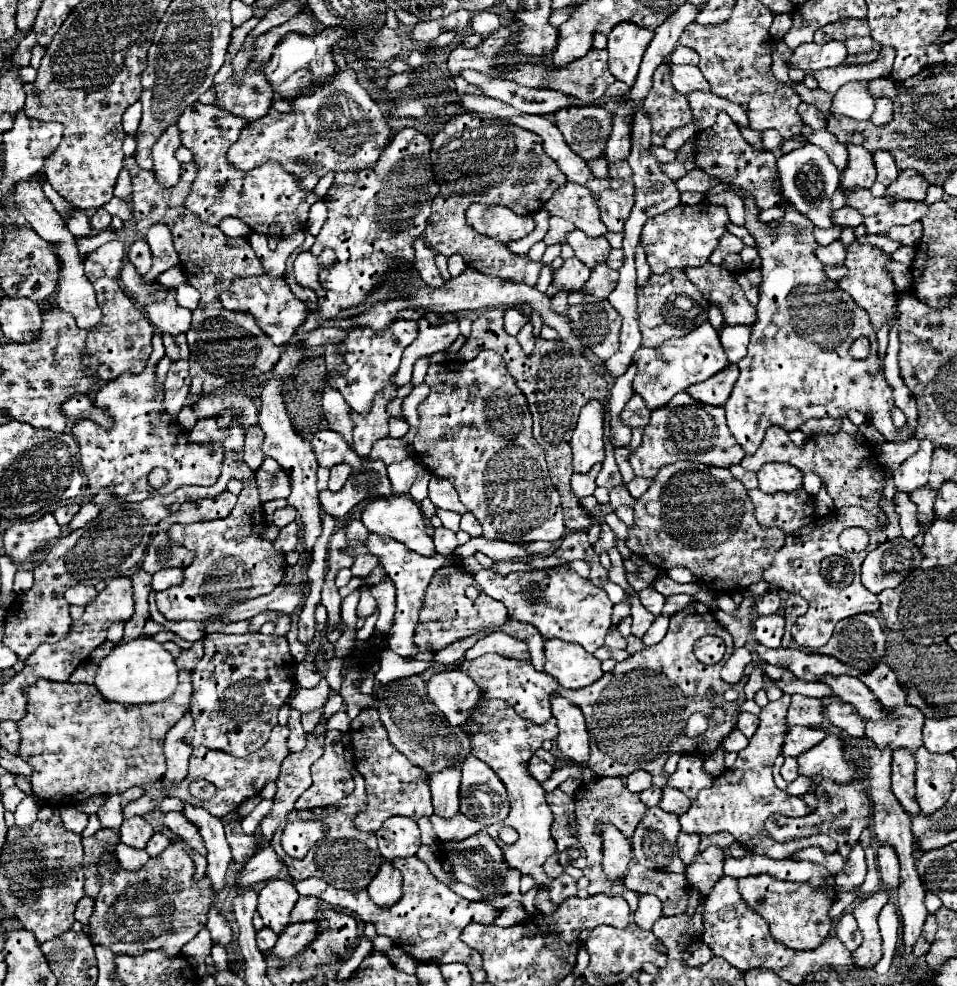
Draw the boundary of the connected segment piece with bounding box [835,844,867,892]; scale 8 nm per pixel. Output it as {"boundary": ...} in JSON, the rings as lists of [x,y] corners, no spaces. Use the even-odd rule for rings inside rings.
{"boundary":[[[857,844],[857,846],[853,848],[853,852],[849,854],[847,866],[843,868],[843,872],[839,872],[839,874],[835,876],[837,890],[839,890],[839,892],[855,890],[855,888],[865,880],[865,874],[867,874],[865,852],[863,852],[863,848]]]}

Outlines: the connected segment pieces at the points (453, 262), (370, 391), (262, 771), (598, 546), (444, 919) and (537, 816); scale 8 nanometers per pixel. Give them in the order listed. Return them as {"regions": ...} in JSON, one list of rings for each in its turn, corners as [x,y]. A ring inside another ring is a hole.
{"regions":[[[[455,254],[455,256],[449,256],[449,258],[447,258],[447,264],[452,277],[458,276],[461,272],[465,271],[465,268],[467,268],[467,264],[463,262],[463,258],[457,256],[457,254]]],[[[395,320],[387,330],[381,330],[381,332],[373,332],[369,328],[355,328],[343,340],[343,344],[347,346],[347,352],[343,356],[349,366],[347,376],[333,376],[333,378],[327,376],[325,380],[331,382],[331,386],[343,394],[343,398],[351,410],[355,410],[359,414],[367,414],[371,410],[373,396],[387,382],[391,382],[391,376],[393,376],[395,368],[399,366],[405,346],[409,346],[415,336],[417,336],[417,322],[413,322],[413,320]]],[[[277,724],[277,726],[273,728],[271,738],[267,740],[267,744],[265,744],[259,752],[255,752],[255,754],[251,754],[251,756],[247,756],[247,758],[235,758],[235,756],[231,756],[231,754],[227,754],[227,752],[221,752],[221,750],[217,752],[217,750],[209,750],[209,748],[197,748],[197,750],[193,752],[191,760],[189,760],[187,778],[183,778],[181,782],[177,782],[177,786],[163,786],[163,792],[165,792],[167,796],[181,798],[183,802],[191,802],[193,806],[205,808],[205,810],[211,812],[213,816],[223,818],[223,816],[227,816],[229,812],[235,812],[237,806],[239,806],[243,800],[259,794],[261,788],[263,788],[269,780],[275,780],[275,778],[279,776],[279,766],[281,766],[283,758],[289,754],[287,744],[285,744],[285,742],[287,742],[287,736],[289,736],[289,728]],[[195,778],[203,778],[203,780],[213,782],[213,784],[217,786],[217,794],[215,794],[211,800],[207,800],[207,802],[201,802],[201,800],[197,800],[197,798],[191,798],[191,794],[189,794],[187,788],[189,788],[191,780],[195,780]]],[[[603,522],[603,524],[601,524],[601,536],[599,536],[599,540],[595,542],[595,546],[593,546],[593,548],[595,548],[595,552],[597,552],[597,554],[601,554],[603,550],[615,548],[615,544],[617,544],[617,542],[615,542],[615,534],[613,534],[613,532],[611,532],[611,528]]],[[[415,856],[395,858],[393,866],[397,870],[401,870],[401,874],[403,874],[403,898],[395,906],[383,908],[383,910],[371,902],[367,890],[337,890],[317,878],[293,882],[293,886],[297,888],[299,894],[317,896],[337,908],[355,912],[363,922],[373,922],[381,936],[389,936],[395,946],[399,946],[405,954],[411,954],[417,962],[423,962],[423,964],[429,962],[429,964],[439,964],[439,966],[449,964],[449,962],[465,962],[467,966],[483,968],[481,954],[469,948],[459,939],[461,930],[469,922],[493,924],[495,918],[501,916],[501,912],[493,910],[485,902],[471,902],[471,900],[457,896],[445,884],[441,884],[429,872],[429,868]]],[[[481,700],[481,702],[475,704],[473,714],[463,724],[463,728],[465,728],[465,732],[471,740],[473,754],[479,760],[483,760],[485,764],[489,764],[493,768],[493,772],[505,784],[507,794],[509,794],[509,802],[511,802],[511,812],[503,820],[503,826],[515,828],[517,834],[519,834],[519,840],[515,844],[503,844],[499,838],[502,824],[482,826],[475,822],[469,824],[470,819],[463,816],[463,814],[457,814],[453,818],[441,818],[441,816],[433,814],[429,820],[433,824],[437,840],[441,844],[445,844],[445,842],[451,842],[451,840],[463,840],[463,838],[475,834],[478,830],[486,831],[499,844],[499,848],[503,850],[503,856],[505,856],[507,864],[511,868],[519,868],[521,874],[531,874],[537,880],[537,884],[547,886],[549,892],[551,892],[551,900],[565,900],[569,896],[575,896],[577,894],[577,882],[571,876],[563,874],[559,878],[549,878],[543,872],[545,860],[557,852],[555,840],[549,834],[549,828],[551,828],[551,822],[553,822],[553,812],[551,812],[549,804],[545,802],[543,786],[535,778],[531,778],[531,774],[527,770],[527,762],[531,760],[533,752],[537,748],[541,748],[541,744],[545,740],[555,740],[555,736],[557,736],[555,718],[549,718],[545,724],[533,724],[533,722],[527,722],[527,720],[519,720],[517,712],[503,700]],[[479,714],[485,716],[485,718],[481,718],[481,724],[477,724],[477,720],[475,720],[475,716],[479,716]],[[483,720],[491,720],[491,722],[483,722]]]]}

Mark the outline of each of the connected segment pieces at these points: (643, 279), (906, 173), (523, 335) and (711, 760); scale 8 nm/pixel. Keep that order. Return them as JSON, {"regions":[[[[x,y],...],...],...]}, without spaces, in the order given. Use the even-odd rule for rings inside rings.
{"regions":[[[[639,246],[637,254],[635,254],[635,262],[637,262],[637,288],[643,288],[647,284],[647,278],[651,276],[651,270],[647,266],[647,260],[645,260],[645,252],[643,248]]],[[[901,170],[897,180],[887,186],[887,196],[899,200],[925,200],[929,184],[915,170]]],[[[527,322],[527,324],[521,328],[521,332],[517,334],[517,340],[519,340],[519,344],[523,346],[523,352],[525,352],[525,354],[531,354],[531,352],[533,352],[533,324],[531,324],[531,322]]],[[[719,746],[719,750],[715,752],[715,754],[709,754],[707,758],[705,758],[705,770],[707,772],[711,772],[713,776],[719,776],[719,774],[723,774],[723,770],[725,770],[725,764],[723,764],[723,754],[725,754],[725,750],[723,750],[723,746]]]]}

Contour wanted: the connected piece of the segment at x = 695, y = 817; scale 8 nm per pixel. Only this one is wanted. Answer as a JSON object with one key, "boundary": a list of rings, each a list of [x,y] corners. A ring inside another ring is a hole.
{"boundary":[[[783,694],[777,702],[769,702],[761,710],[761,714],[759,714],[761,724],[759,724],[757,732],[753,734],[753,738],[749,740],[747,748],[739,752],[737,762],[731,768],[727,768],[723,776],[715,778],[711,788],[701,790],[697,800],[691,804],[691,808],[679,816],[683,832],[715,834],[715,832],[725,830],[725,832],[733,834],[735,840],[739,844],[743,844],[745,848],[749,848],[753,854],[769,856],[773,860],[789,860],[791,854],[795,854],[795,850],[801,850],[807,846],[821,846],[821,850],[827,854],[833,854],[837,850],[835,840],[831,840],[829,836],[811,836],[811,838],[805,838],[799,842],[779,844],[765,832],[765,826],[763,826],[767,816],[771,816],[773,812],[779,812],[783,816],[807,816],[809,814],[809,808],[805,806],[805,802],[797,796],[789,796],[787,792],[779,790],[771,776],[773,760],[781,754],[783,736],[787,730],[785,714],[787,714],[789,702],[791,702],[791,696]]]}

